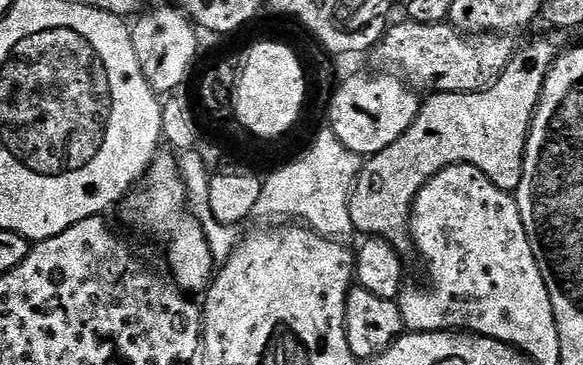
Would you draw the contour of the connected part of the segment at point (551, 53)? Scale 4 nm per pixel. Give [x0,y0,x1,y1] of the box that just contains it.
[348,39,558,253]

